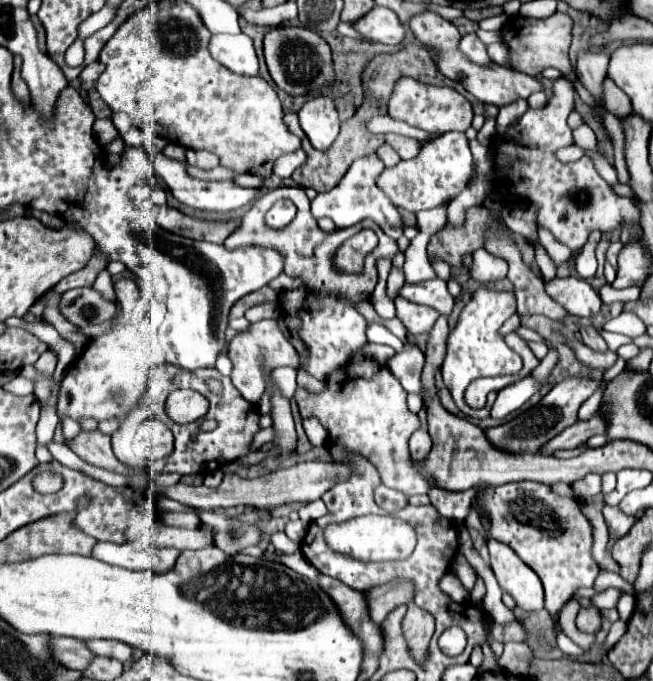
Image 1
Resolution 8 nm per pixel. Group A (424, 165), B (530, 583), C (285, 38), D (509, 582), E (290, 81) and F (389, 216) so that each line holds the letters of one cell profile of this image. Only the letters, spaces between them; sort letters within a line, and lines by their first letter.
A
B D
C E
F

